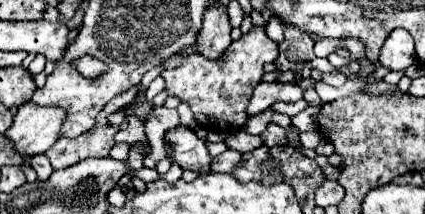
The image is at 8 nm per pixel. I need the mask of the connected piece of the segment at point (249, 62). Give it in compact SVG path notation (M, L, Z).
M261 25L253 27L247 35L241 35L241 39L233 41L223 59L211 61L195 53L183 59L179 67L165 69L161 77L165 79L169 95L175 95L181 101L189 103L191 111L203 127L217 131L239 131L247 121L247 101L251 99L255 85L261 83L263 63L275 61L278 54L278 43L267 37L265 25Z

